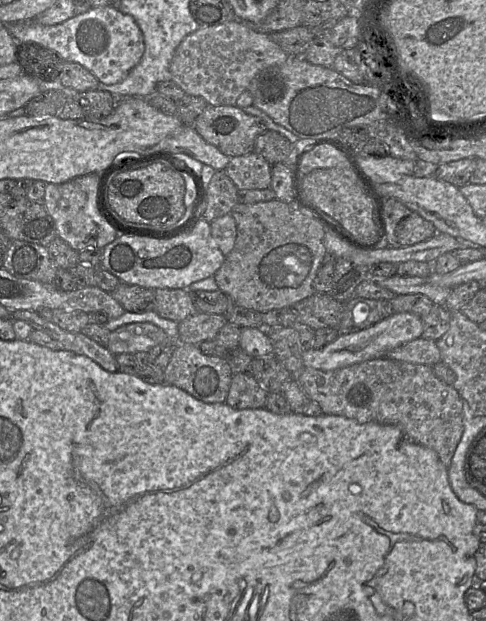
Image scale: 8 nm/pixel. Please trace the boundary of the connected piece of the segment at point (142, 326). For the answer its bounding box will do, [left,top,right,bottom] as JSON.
[106,323,175,355]

